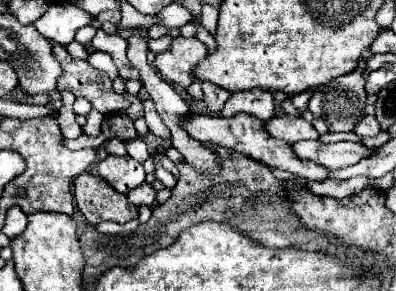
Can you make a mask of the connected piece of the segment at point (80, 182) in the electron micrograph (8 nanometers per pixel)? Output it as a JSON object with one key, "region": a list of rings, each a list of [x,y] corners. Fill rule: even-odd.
{"region":[[[88,172],[76,178],[74,198],[78,210],[86,216],[90,224],[100,224],[104,220],[124,224],[132,218],[138,218],[138,208],[128,202],[126,194],[118,194],[102,178]]]}

